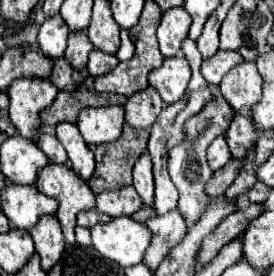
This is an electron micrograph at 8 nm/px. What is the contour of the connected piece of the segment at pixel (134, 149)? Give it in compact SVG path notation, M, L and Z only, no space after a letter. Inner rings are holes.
M125 124L123 134L119 140L109 144L91 144L89 148L95 154L95 174L89 182L91 190L95 194L101 194L103 190L117 190L123 186L131 186L133 182L133 166L143 152L147 152L147 138L149 132L141 128L131 128Z

